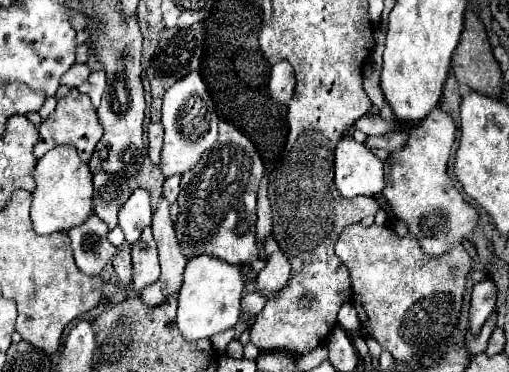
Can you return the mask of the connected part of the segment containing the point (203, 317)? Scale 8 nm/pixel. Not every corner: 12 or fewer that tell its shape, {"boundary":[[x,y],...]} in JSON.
{"boundary":[[189,258],[177,326],[187,340],[233,328],[241,266]]}

